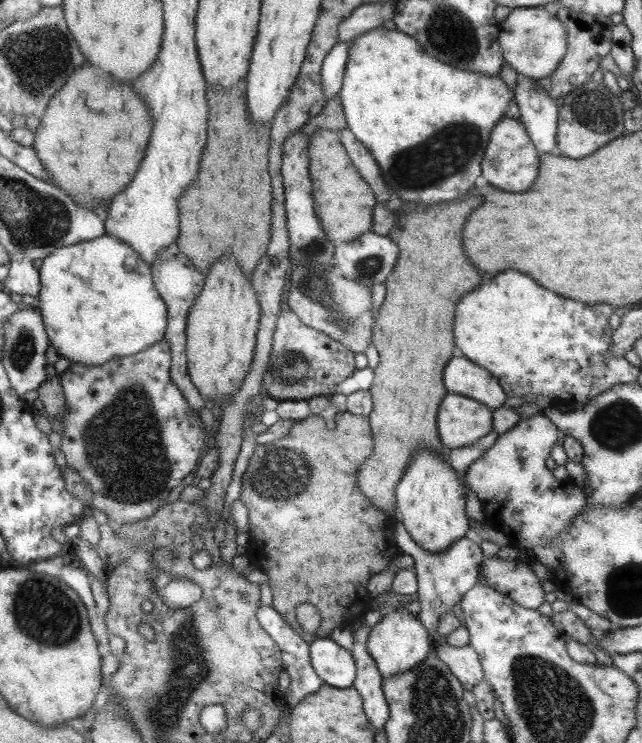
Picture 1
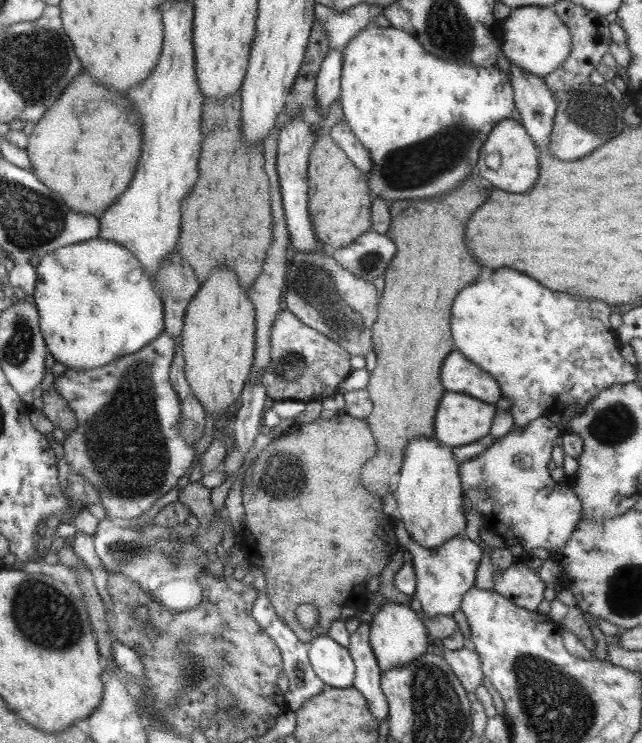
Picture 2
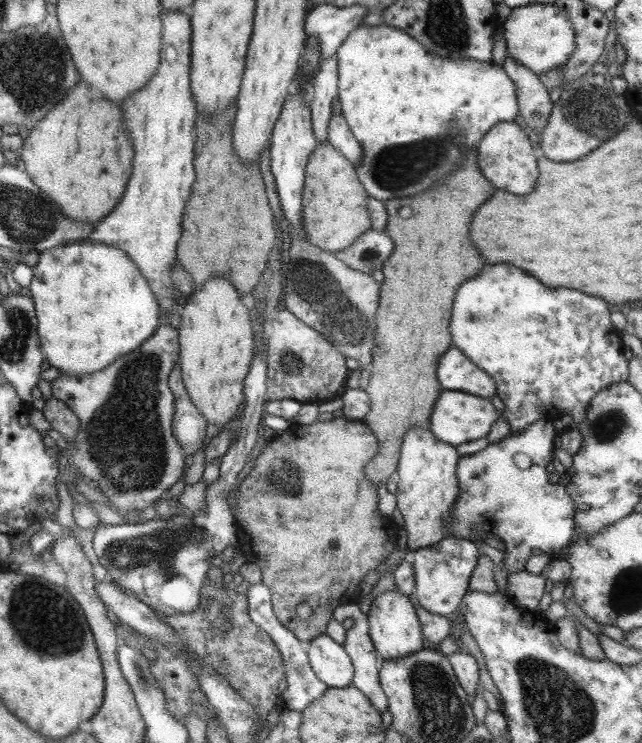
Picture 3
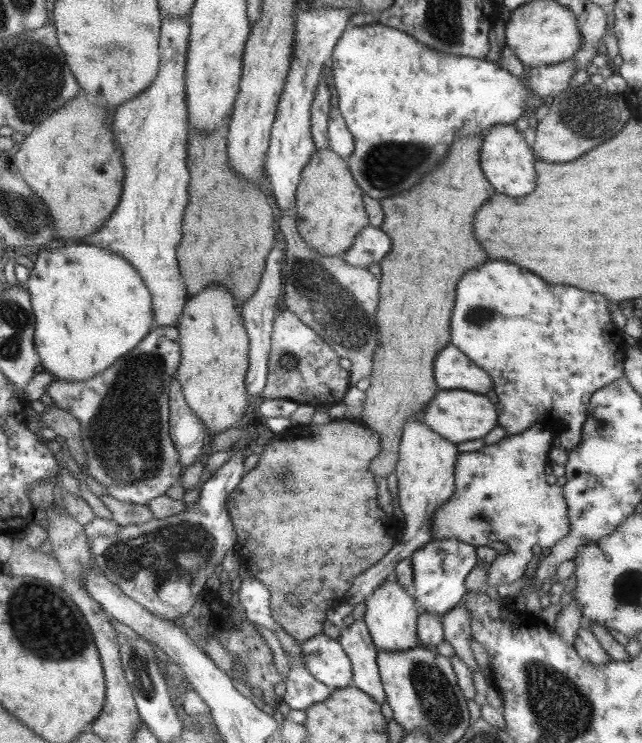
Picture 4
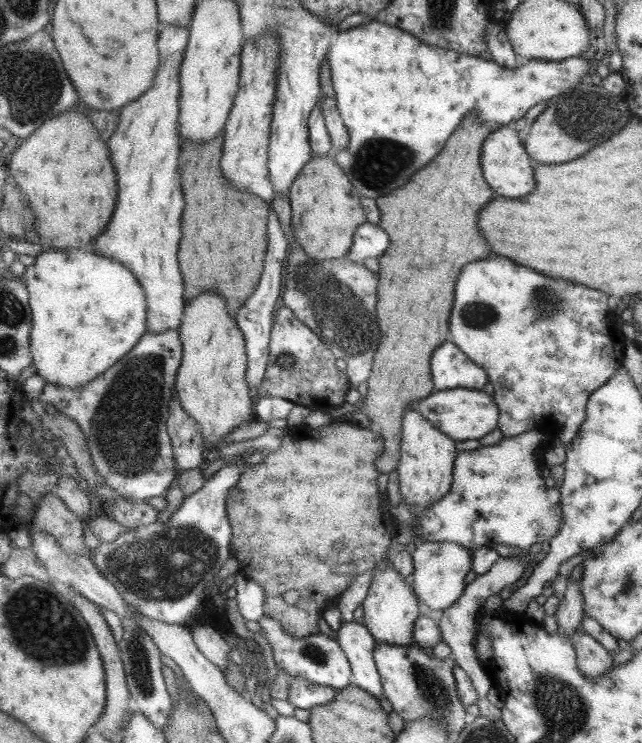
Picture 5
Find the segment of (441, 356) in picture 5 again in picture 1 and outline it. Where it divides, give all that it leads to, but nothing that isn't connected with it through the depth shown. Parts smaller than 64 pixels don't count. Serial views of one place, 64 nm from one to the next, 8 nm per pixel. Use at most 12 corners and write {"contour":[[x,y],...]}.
{"contour":[[464,356],[444,368],[447,392],[466,394],[495,411],[507,399],[488,370]]}

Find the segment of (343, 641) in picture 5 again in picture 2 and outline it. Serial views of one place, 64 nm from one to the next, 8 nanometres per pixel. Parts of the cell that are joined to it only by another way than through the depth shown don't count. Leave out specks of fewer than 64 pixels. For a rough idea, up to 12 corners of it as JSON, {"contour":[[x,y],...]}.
{"contour":[[342,608],[360,618],[347,648],[355,664],[353,687],[380,722],[389,702],[381,689],[381,666],[370,644],[363,610]]}

